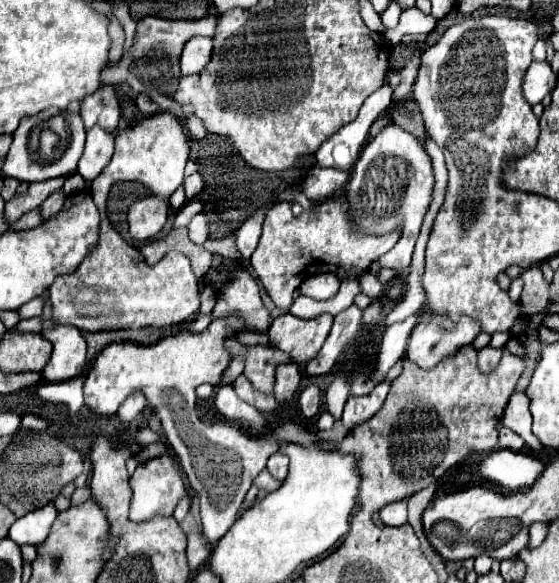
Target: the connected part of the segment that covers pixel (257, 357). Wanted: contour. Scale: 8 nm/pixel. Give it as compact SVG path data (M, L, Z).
M236 339L226 341L226 347L230 349L232 357L244 353L246 355L246 369L244 375L250 379L250 383L262 391L262 393L272 393L274 387L274 369L278 363L288 363L290 355L280 351L278 347L250 347L246 349L242 343Z

